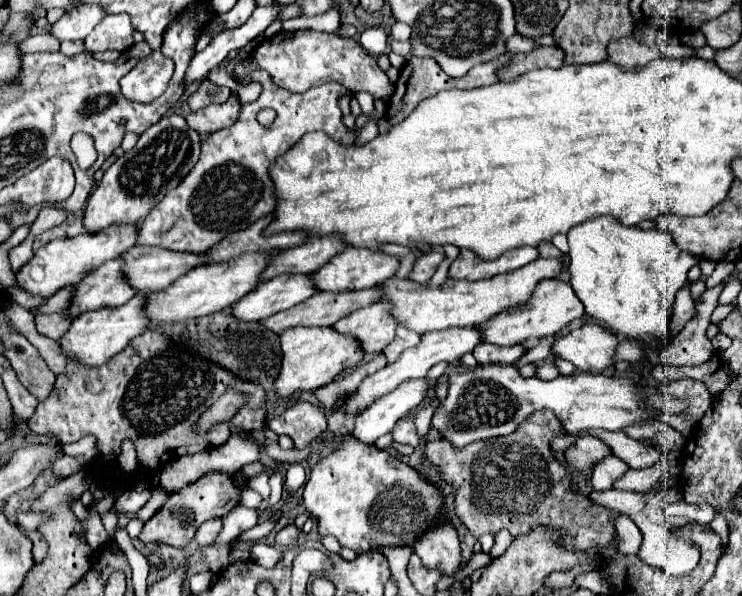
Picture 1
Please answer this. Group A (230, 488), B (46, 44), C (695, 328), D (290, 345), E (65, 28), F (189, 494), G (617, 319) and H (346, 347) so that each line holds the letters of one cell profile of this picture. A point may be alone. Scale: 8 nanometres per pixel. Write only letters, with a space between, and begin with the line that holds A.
A F
B
C
D H
E
G

